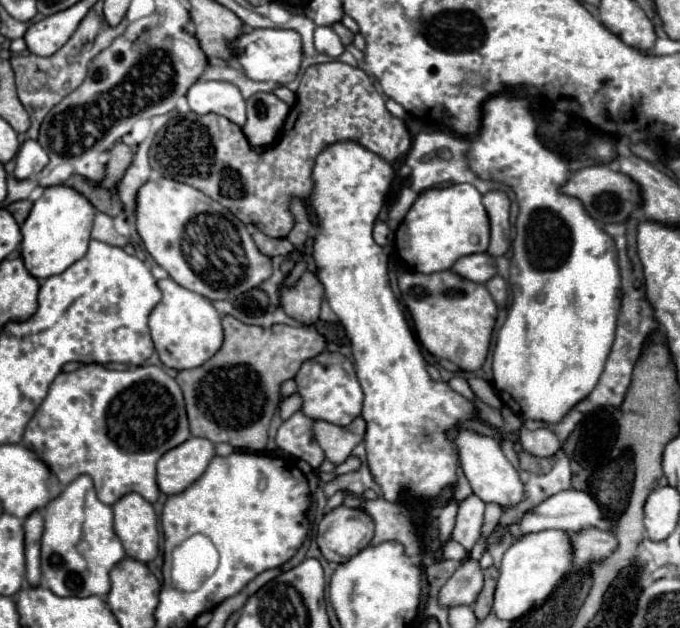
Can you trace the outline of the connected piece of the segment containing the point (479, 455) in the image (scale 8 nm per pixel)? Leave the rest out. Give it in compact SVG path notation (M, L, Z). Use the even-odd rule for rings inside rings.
M461 430L459 436L455 438L455 444L459 448L461 468L469 480L475 496L479 496L485 504L493 502L493 504L499 504L501 508L511 508L525 500L525 486L519 478L519 472L505 458L497 440L493 440L489 436L479 436L469 430Z

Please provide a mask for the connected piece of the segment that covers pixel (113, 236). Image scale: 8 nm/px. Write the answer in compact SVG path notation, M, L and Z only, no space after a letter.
M101 212L95 216L95 224L93 224L91 238L101 240L101 242L111 244L111 246L119 246L119 248L123 248L123 246L127 244L127 238L121 236L121 234L115 230L113 218L107 216L107 214L101 214Z

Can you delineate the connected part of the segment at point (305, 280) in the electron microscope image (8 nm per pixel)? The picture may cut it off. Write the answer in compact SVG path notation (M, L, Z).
M303 272L303 276L291 284L281 284L279 288L279 300L281 308L287 316L297 320L303 326L313 326L321 312L321 300L323 300L323 284L313 272Z

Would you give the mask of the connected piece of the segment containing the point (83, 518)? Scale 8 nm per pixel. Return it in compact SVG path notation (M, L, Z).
M79 476L51 500L45 510L41 540L41 586L57 596L105 596L111 590L109 572L125 558L123 544L113 530L113 510L103 504L89 476Z

